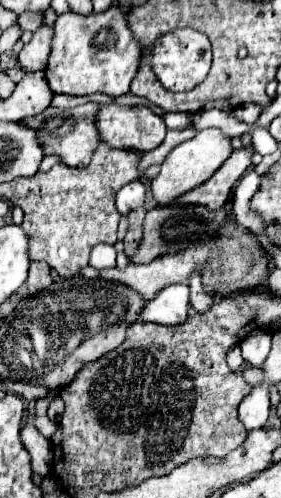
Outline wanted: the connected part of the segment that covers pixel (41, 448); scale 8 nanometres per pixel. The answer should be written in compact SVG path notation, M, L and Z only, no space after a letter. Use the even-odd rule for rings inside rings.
M30 402L30 422L22 428L20 440L32 456L32 470L40 476L48 476L52 472L52 444L34 428L34 402Z

